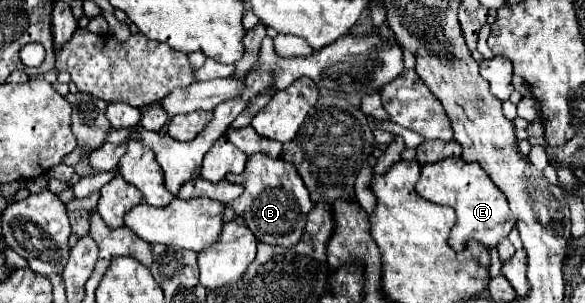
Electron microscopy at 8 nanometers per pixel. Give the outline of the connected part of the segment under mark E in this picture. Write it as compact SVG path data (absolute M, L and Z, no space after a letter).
M449 157L423 165L421 179L417 181L417 193L431 203L455 209L457 223L451 229L449 245L457 251L471 239L481 241L487 249L491 249L501 237L507 237L515 225L503 191L495 187L495 183L485 175L485 171L481 171L481 167L477 167L477 163L465 163L461 157Z

